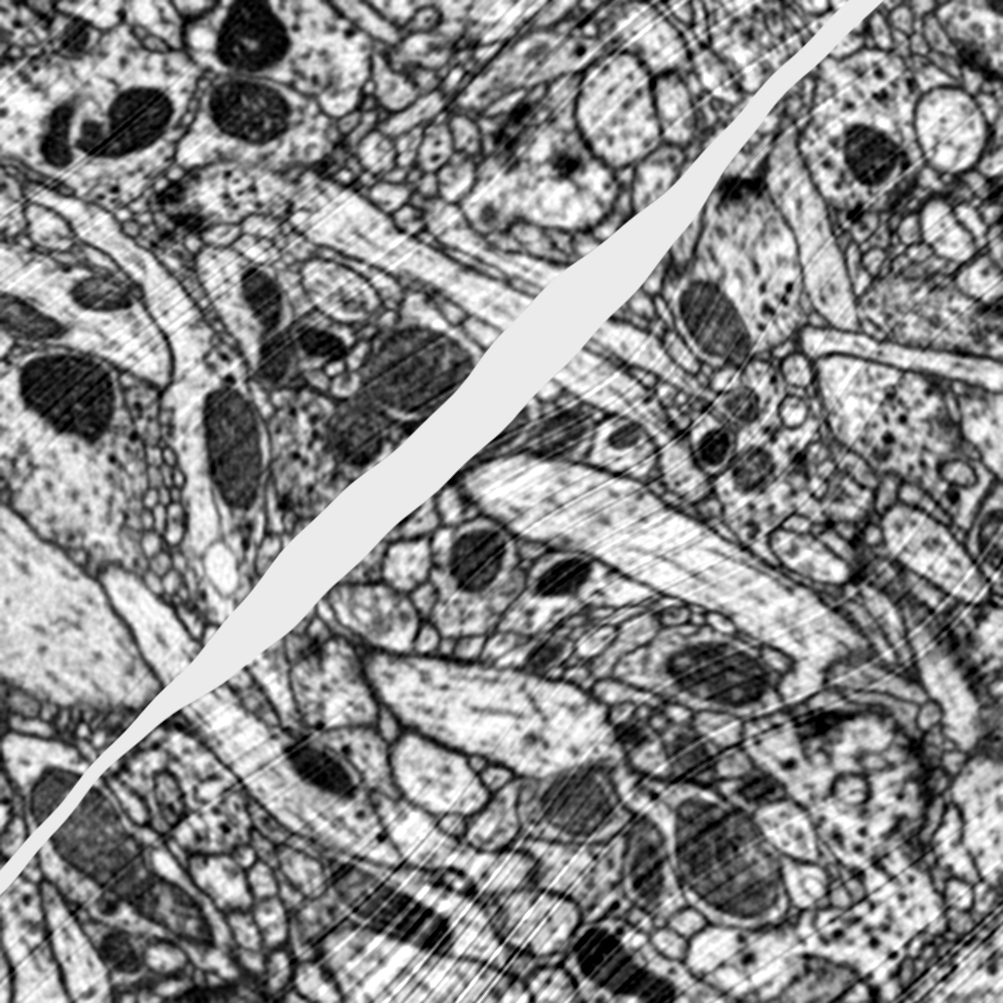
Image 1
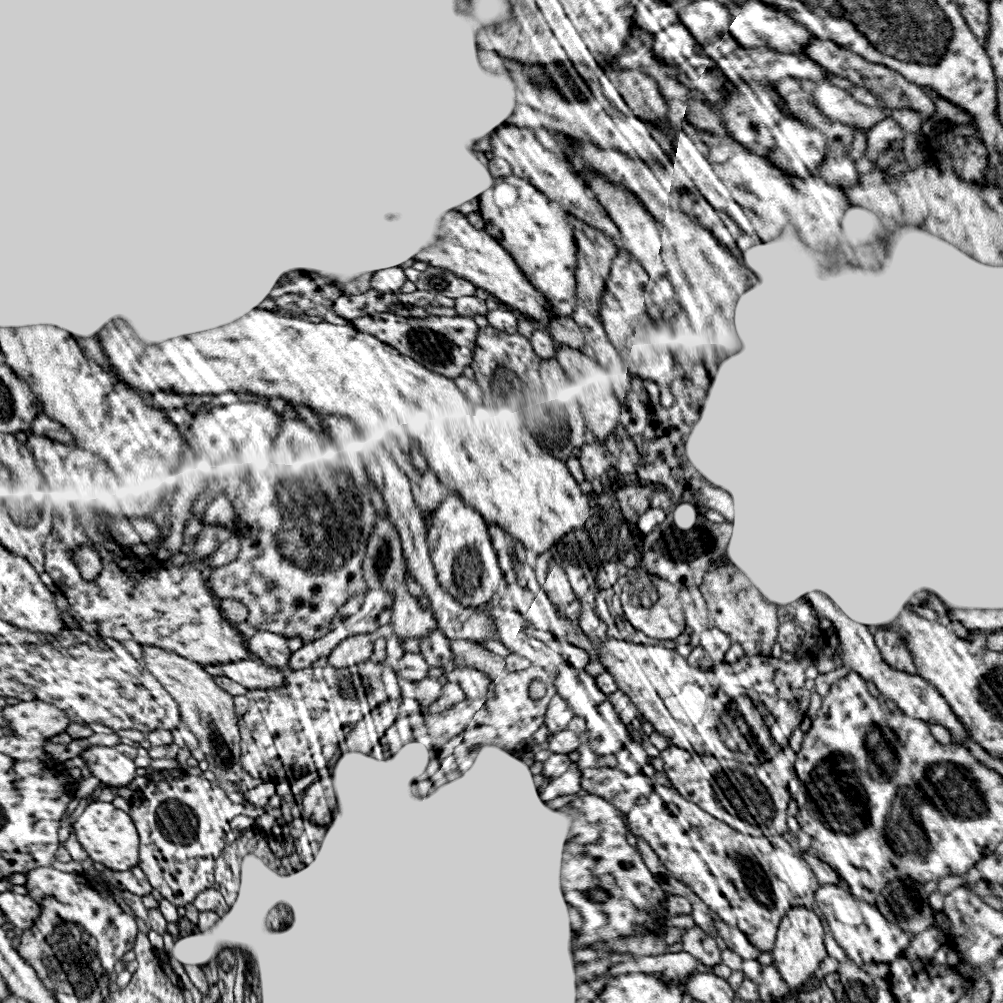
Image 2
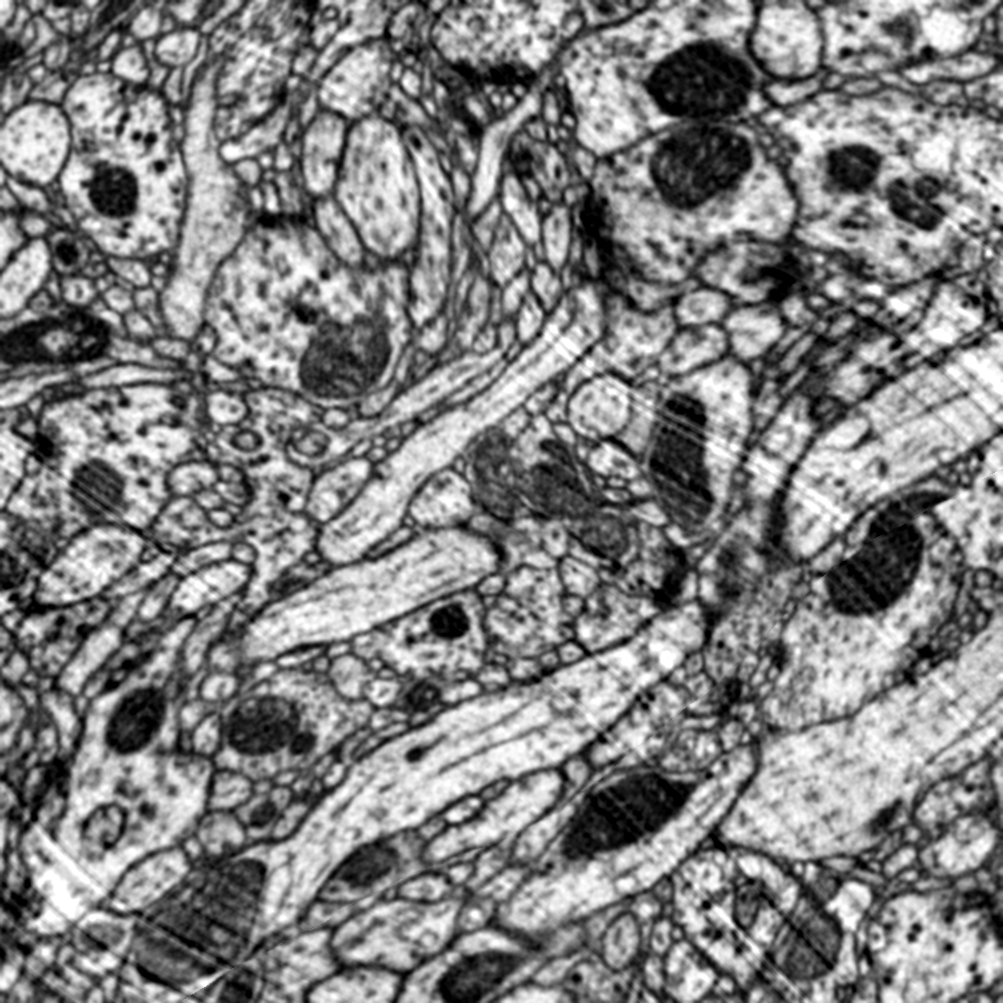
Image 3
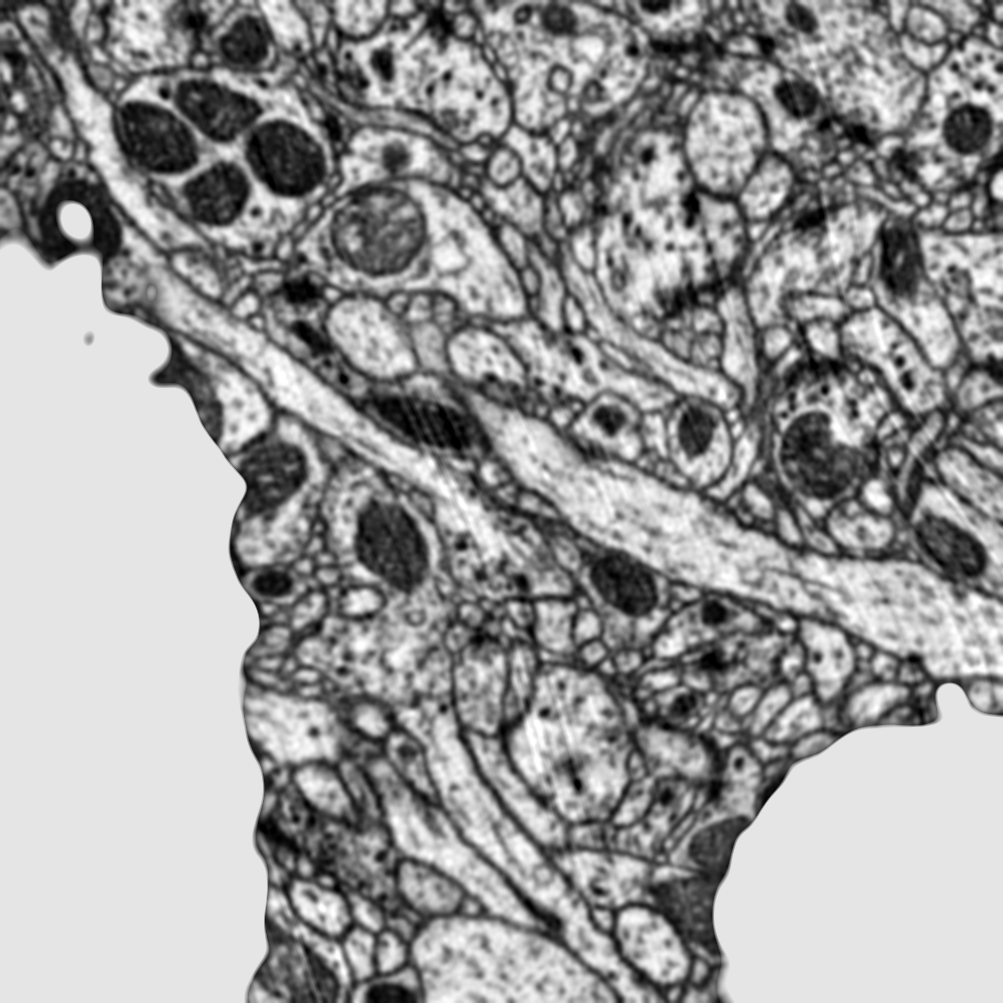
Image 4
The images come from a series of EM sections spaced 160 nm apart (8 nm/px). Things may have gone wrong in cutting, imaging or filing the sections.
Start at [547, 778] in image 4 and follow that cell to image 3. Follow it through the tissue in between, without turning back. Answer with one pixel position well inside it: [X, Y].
[530, 797]

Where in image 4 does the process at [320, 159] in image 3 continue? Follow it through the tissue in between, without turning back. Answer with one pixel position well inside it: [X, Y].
[769, 189]

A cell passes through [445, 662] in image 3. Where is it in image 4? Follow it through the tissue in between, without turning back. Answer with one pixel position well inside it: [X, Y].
[694, 625]

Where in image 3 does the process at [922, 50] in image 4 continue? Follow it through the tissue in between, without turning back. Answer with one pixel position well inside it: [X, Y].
[128, 62]

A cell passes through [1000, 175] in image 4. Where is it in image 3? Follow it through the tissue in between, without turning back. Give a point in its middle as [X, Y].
[30, 268]

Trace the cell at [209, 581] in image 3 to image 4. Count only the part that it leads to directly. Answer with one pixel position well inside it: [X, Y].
[851, 524]

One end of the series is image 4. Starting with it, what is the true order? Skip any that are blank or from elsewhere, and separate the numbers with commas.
4, 2, 1, 3

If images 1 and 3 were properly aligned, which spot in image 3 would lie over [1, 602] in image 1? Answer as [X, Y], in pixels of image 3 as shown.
[898, 752]

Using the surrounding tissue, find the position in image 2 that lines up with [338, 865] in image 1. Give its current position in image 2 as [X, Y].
[589, 105]

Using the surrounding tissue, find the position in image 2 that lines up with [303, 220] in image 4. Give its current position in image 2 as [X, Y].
[813, 734]

